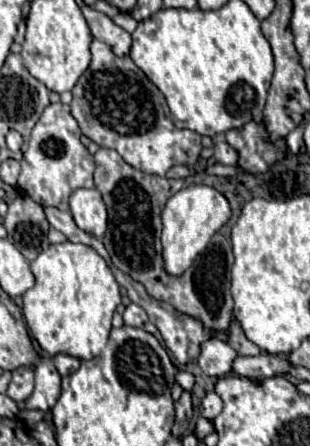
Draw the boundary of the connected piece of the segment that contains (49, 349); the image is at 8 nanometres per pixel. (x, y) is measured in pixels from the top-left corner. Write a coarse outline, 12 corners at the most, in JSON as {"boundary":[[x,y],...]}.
{"boundary":[[51,244],[23,294],[49,354],[101,354],[121,304],[107,262]]}

